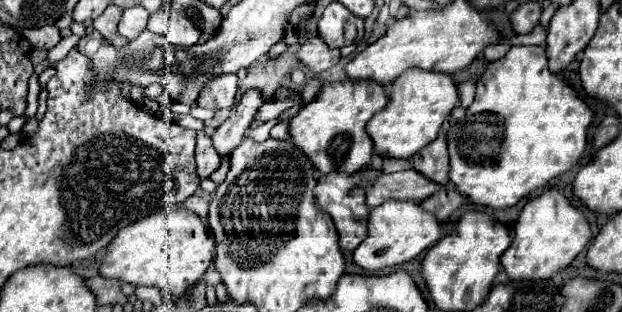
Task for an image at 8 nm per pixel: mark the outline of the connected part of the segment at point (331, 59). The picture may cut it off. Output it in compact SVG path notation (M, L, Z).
M312 37L306 43L302 43L296 51L298 61L308 67L312 73L320 75L322 71L334 67L340 61L340 51L330 49L320 37Z

